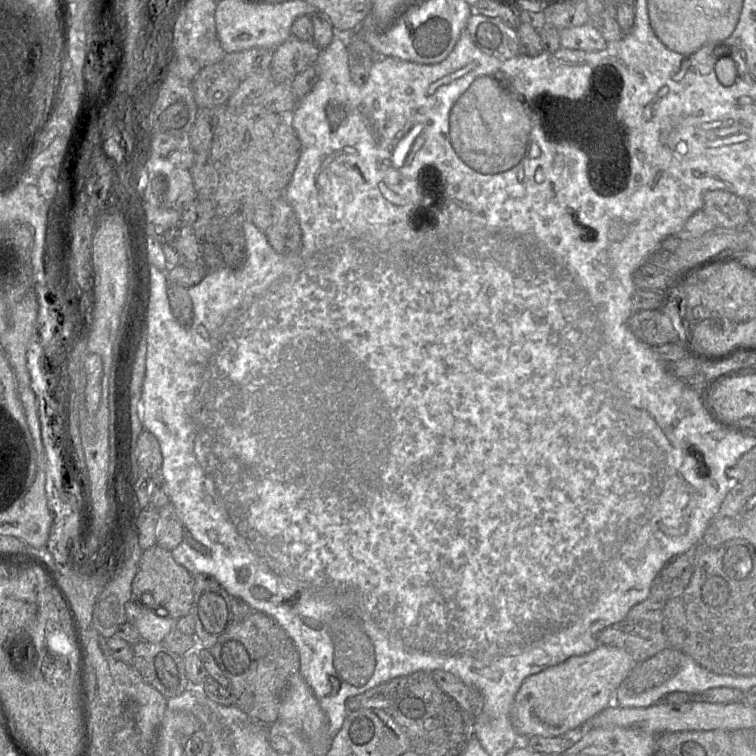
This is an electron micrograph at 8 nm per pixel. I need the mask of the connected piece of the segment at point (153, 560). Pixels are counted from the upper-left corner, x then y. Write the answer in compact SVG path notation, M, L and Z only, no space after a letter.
M154 545L142 553L138 571L132 581L132 593L141 598L146 608L158 616L178 620L190 613L193 585L194 577L174 560L171 551Z

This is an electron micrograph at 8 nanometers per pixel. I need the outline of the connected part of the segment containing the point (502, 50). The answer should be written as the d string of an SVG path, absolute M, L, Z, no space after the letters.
M473 13L465 28L475 46L490 56L509 59L519 55L517 30L498 18Z

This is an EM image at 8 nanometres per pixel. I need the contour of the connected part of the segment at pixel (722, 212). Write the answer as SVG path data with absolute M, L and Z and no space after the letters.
M726 190L706 191L701 210L714 220L716 226L743 228L750 223L748 201Z

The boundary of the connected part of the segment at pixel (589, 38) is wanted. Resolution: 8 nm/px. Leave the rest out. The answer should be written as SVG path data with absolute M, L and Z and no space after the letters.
M591 23L559 30L559 36L561 47L567 49L600 51L607 47L607 42Z

